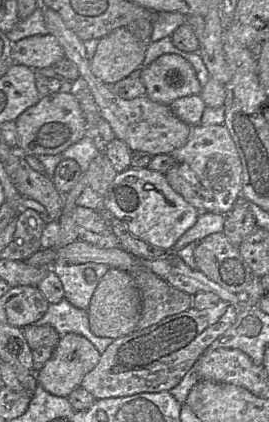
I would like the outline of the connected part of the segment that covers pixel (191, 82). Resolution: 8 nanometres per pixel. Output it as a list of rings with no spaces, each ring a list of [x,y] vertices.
[[[163,54],[147,67],[142,67],[140,79],[146,88],[146,96],[163,105],[169,105],[181,97],[200,95],[203,88],[192,64],[177,54]]]

